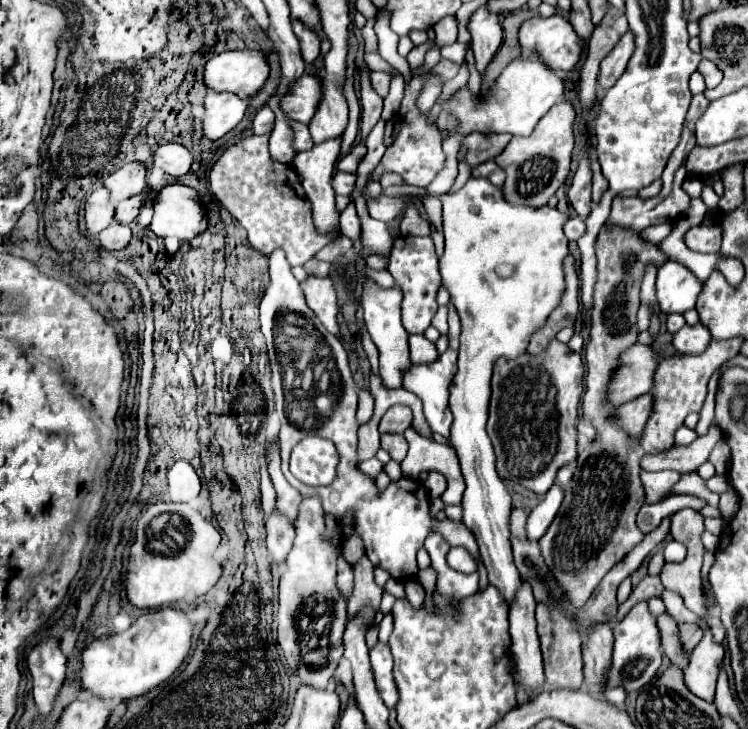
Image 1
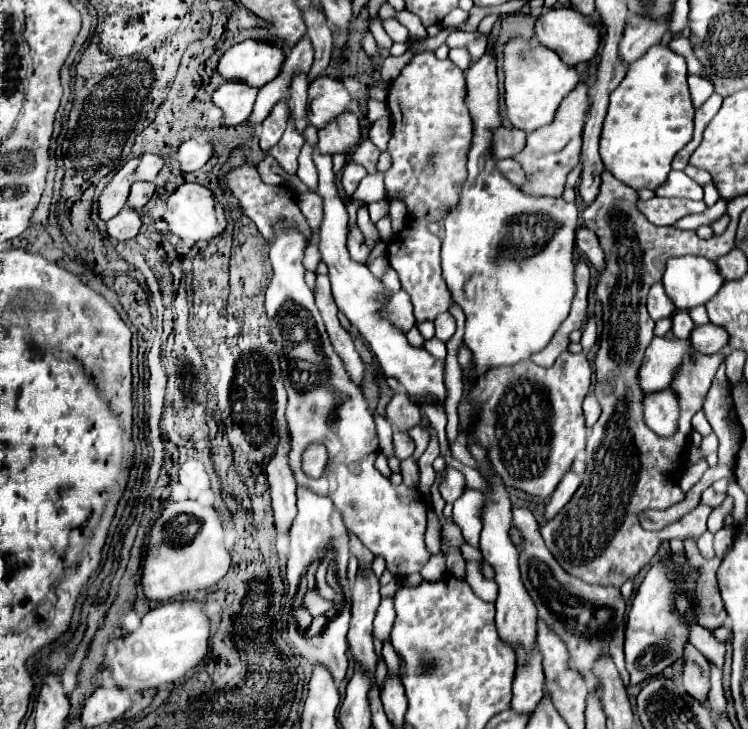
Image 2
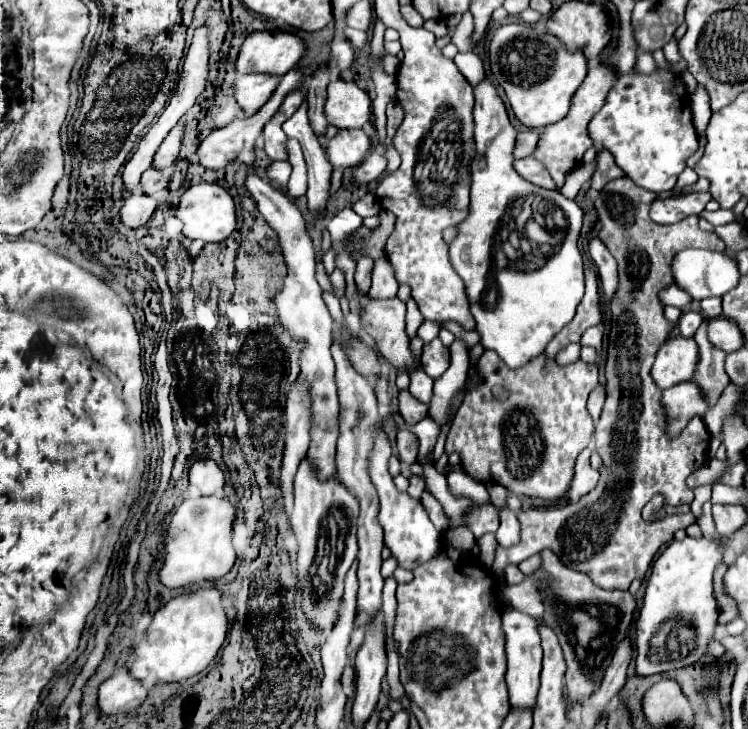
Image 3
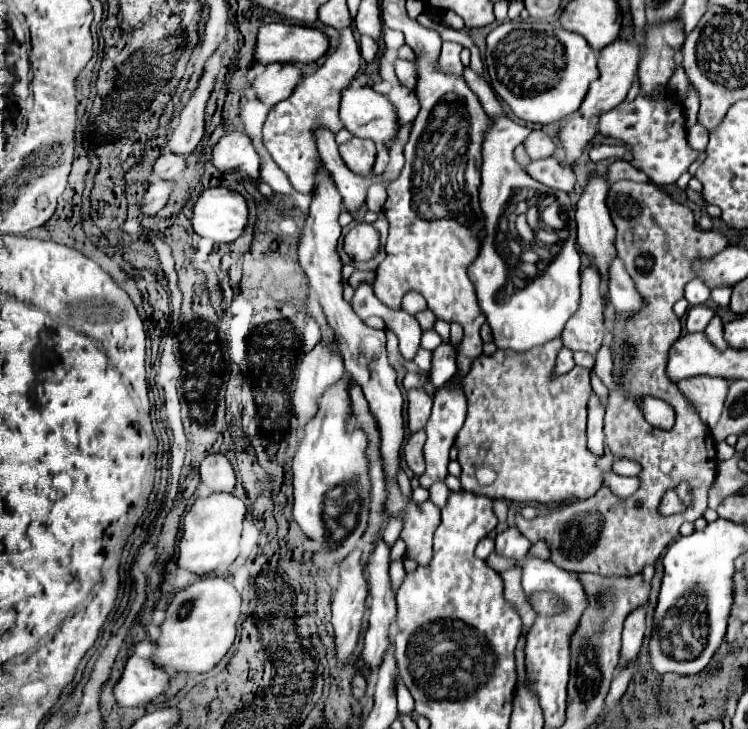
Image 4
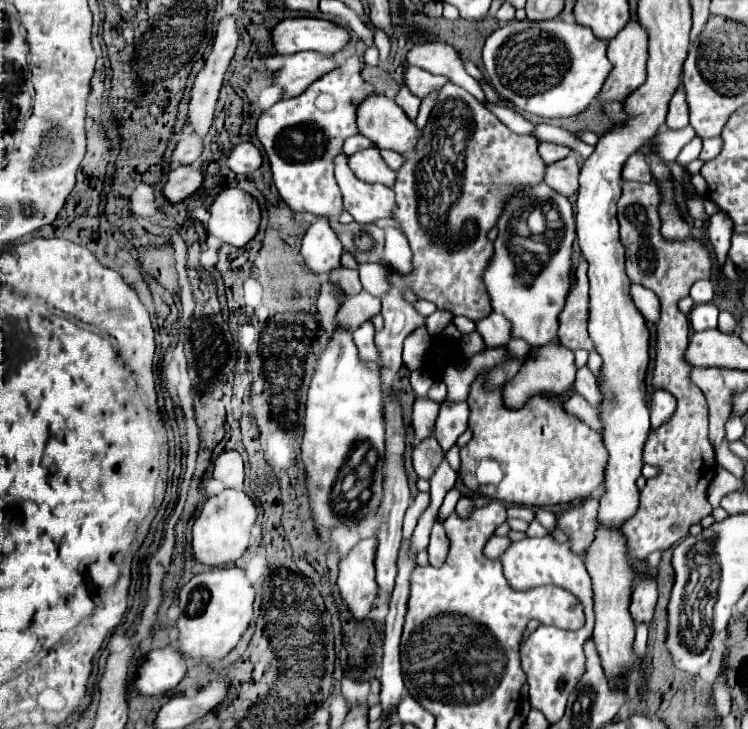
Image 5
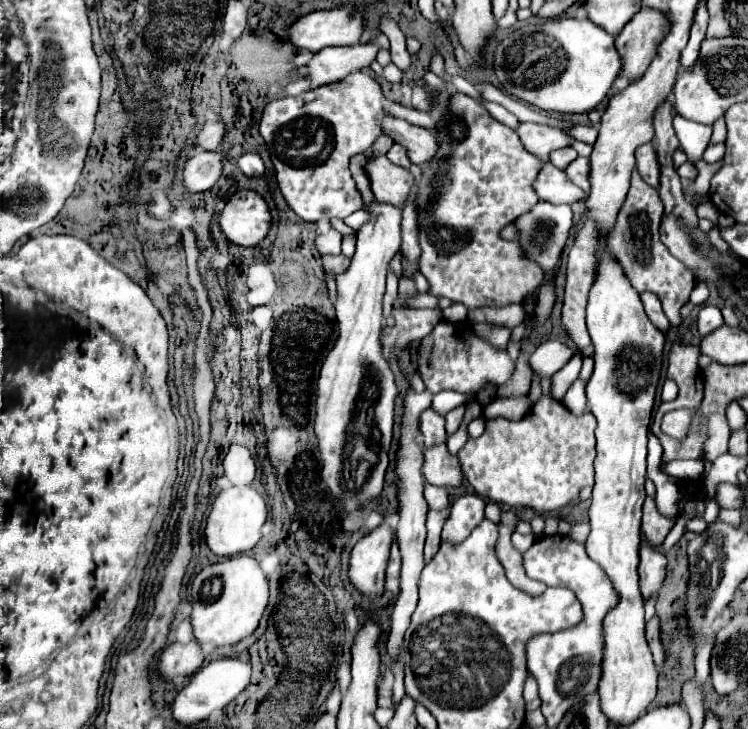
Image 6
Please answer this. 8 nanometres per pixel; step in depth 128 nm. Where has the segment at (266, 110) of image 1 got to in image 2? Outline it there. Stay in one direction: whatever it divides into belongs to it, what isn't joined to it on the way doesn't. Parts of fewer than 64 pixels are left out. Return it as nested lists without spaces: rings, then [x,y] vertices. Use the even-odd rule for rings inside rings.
[[[282,100],[280,104],[274,106],[274,110],[270,112],[270,116],[262,122],[262,128],[260,128],[260,148],[264,154],[268,154],[268,150],[272,146],[278,144],[278,140],[282,138],[284,130],[286,130],[286,122],[288,122],[288,116],[290,116],[290,110],[288,110],[288,104]]]

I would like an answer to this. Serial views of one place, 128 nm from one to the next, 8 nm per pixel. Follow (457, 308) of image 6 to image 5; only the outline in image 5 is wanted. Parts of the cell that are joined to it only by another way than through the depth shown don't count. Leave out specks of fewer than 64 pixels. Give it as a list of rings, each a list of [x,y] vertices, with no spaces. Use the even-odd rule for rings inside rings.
[[[437,310],[426,319],[426,328],[431,336],[439,335],[451,323],[453,314],[446,310]]]

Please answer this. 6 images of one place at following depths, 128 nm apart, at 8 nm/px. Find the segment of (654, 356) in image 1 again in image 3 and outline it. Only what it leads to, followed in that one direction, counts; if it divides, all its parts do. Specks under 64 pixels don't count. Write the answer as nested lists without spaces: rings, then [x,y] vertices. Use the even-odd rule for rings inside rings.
[[[668,338],[656,354],[652,378],[662,390],[692,380],[698,358],[698,344],[694,342],[694,338]]]

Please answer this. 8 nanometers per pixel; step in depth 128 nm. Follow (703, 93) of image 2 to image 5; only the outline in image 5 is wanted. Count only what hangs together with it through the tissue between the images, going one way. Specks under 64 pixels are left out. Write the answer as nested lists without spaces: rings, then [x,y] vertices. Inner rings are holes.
[[[694,138],[694,140],[692,140],[692,142],[688,142],[688,144],[684,146],[684,150],[678,154],[676,164],[678,164],[678,166],[682,166],[682,168],[686,168],[694,158],[698,158],[700,150],[702,150],[702,140],[700,140],[700,138]]]

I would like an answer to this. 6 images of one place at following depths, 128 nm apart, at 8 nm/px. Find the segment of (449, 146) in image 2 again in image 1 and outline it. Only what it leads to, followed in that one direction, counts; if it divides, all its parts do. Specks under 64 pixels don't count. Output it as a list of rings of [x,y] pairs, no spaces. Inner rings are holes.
[[[440,60],[428,74],[424,74],[424,66],[416,68],[414,74],[412,74],[412,80],[404,86],[404,98],[402,98],[402,104],[400,104],[400,110],[398,110],[398,120],[400,120],[400,130],[394,138],[394,142],[388,146],[380,166],[372,172],[372,180],[380,180],[380,176],[384,172],[396,172],[404,178],[406,184],[412,184],[412,186],[420,186],[420,188],[426,188],[436,176],[438,172],[444,168],[444,162],[446,162],[446,154],[442,150],[442,136],[440,136],[440,130],[436,124],[430,124],[428,120],[428,114],[422,114],[416,106],[416,98],[420,94],[420,90],[424,88],[426,80],[432,78],[432,76],[440,76],[442,82],[448,82],[452,80],[456,74],[458,74],[458,64],[450,62],[450,60]],[[398,236],[394,240],[388,272],[394,276],[396,284],[404,292],[404,328],[409,334],[423,334],[431,325],[432,318],[438,310],[436,292],[440,288],[440,272],[438,272],[438,256],[434,252],[434,242],[430,236]]]

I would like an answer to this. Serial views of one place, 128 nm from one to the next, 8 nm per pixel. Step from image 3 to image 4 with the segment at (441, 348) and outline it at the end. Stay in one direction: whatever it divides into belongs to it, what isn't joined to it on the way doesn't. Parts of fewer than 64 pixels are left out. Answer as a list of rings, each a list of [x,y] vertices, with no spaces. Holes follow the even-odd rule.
[[[442,343],[436,350],[434,350],[434,358],[432,358],[432,370],[430,370],[430,380],[434,384],[434,388],[440,388],[444,386],[456,372],[456,359],[455,354],[446,347],[447,350],[441,352],[442,346],[446,346]]]

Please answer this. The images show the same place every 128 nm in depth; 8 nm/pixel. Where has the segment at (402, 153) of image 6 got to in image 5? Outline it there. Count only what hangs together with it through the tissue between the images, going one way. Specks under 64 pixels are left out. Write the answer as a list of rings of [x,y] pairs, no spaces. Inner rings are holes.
[[[380,150],[380,154],[382,154],[384,162],[386,162],[392,170],[398,170],[398,168],[404,164],[404,156],[400,156],[400,154],[394,152],[394,150]]]

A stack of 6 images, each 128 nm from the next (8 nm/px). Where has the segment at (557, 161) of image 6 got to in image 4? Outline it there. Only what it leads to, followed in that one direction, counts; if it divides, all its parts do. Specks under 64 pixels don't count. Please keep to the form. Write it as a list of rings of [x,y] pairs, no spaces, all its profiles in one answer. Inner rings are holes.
[[[536,130],[532,132],[526,140],[524,140],[524,146],[530,154],[532,160],[540,160],[540,158],[550,158],[554,156],[556,152],[556,144],[548,138],[548,134],[544,134],[542,130]]]

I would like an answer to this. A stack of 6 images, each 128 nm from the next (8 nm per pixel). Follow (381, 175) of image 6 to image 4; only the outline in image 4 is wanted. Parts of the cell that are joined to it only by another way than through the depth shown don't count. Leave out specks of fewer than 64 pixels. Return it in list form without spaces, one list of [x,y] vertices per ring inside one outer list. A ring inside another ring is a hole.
[[[352,138],[340,146],[340,154],[352,172],[364,176],[372,172],[372,164],[376,160],[376,144],[372,140]]]

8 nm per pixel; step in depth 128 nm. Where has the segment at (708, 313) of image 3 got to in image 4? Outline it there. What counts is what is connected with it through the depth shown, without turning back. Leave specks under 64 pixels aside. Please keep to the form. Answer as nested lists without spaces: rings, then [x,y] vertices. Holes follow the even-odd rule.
[[[718,286],[718,288],[712,290],[712,300],[718,306],[728,306],[730,304],[730,294],[732,294],[732,288],[730,286]]]

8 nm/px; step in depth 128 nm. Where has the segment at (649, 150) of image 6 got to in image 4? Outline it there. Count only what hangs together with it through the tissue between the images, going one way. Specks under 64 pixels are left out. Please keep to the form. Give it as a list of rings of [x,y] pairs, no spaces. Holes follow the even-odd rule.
[[[616,160],[610,164],[608,168],[608,180],[614,184],[614,182],[620,182],[620,180],[634,180],[634,182],[646,182],[648,176],[644,176],[644,172],[640,172],[638,168],[632,168],[630,162],[624,162],[624,160]]]

